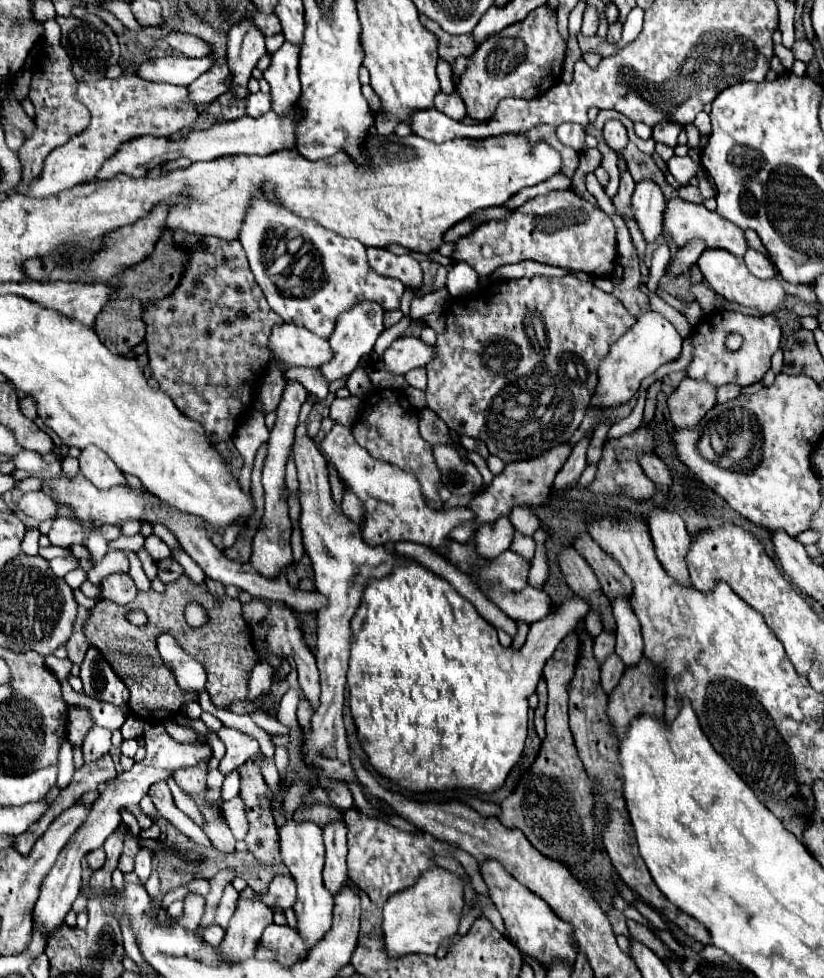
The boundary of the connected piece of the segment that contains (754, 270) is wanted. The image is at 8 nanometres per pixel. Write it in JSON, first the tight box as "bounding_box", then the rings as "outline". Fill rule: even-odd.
{"bounding_box":[744,249,776,279],"outline":[[[748,249],[748,253],[744,255],[744,261],[746,261],[748,271],[758,279],[772,279],[776,275],[770,259],[766,259],[762,253],[758,253],[754,249]]]}

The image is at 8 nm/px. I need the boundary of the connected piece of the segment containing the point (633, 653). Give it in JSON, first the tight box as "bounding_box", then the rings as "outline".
{"bounding_box":[612,599,642,665],"outline":[[[624,599],[612,601],[612,611],[616,619],[616,653],[622,657],[624,665],[638,665],[642,659],[642,635],[640,635],[640,623],[632,611],[632,607]]]}

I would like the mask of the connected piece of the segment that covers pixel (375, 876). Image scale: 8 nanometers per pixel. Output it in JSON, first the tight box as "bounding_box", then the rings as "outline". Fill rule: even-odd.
{"bounding_box":[344,809,452,907],"outline":[[[348,809],[344,821],[348,825],[348,877],[368,893],[370,901],[378,907],[382,907],[396,889],[408,889],[424,871],[432,869],[436,865],[432,861],[434,853],[448,855],[448,849],[452,849],[452,845],[434,839],[430,833],[406,833],[390,823],[370,819],[358,809]]]}

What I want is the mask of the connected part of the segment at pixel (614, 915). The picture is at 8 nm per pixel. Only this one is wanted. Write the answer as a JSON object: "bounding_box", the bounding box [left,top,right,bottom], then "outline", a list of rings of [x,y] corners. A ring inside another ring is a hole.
{"bounding_box":[608,909,630,937],"outline":[[[612,909],[612,911],[608,913],[608,919],[610,919],[612,929],[614,929],[616,935],[626,935],[626,937],[630,935],[630,933],[628,933],[628,927],[626,927],[626,919],[624,919],[624,915],[622,915],[620,911]]]}

